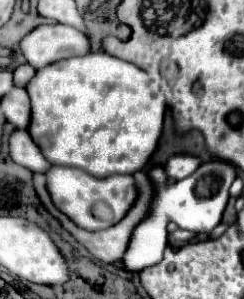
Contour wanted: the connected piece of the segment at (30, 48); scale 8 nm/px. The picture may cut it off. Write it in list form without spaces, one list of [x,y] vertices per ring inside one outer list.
[[[43,24],[21,40],[21,50],[27,62],[41,70],[51,62],[59,62],[71,56],[83,56],[91,52],[89,38],[73,26]]]

